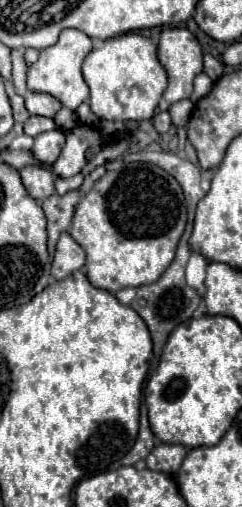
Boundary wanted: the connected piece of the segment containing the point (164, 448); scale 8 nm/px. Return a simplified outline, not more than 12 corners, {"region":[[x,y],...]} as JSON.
{"region":[[158,445],[146,457],[152,471],[178,473],[186,457],[182,445]]}

